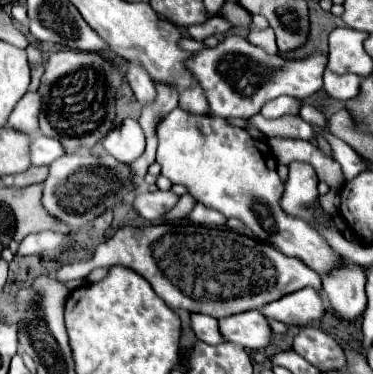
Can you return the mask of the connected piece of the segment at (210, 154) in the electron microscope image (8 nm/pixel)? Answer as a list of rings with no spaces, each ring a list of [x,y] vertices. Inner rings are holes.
[[[182,107],[172,109],[162,121],[158,121],[156,137],[158,137],[156,163],[162,167],[160,173],[168,177],[174,185],[176,183],[184,185],[198,203],[220,211],[224,217],[240,219],[256,239],[274,245],[288,257],[298,257],[300,261],[304,261],[310,269],[314,269],[320,275],[326,275],[340,261],[340,255],[328,247],[328,243],[310,227],[310,223],[284,213],[284,209],[280,207],[284,183],[280,181],[276,173],[276,159],[272,157],[272,151],[268,149],[266,143],[254,141],[244,129],[230,125],[222,117],[194,115],[194,113],[184,111]]]

